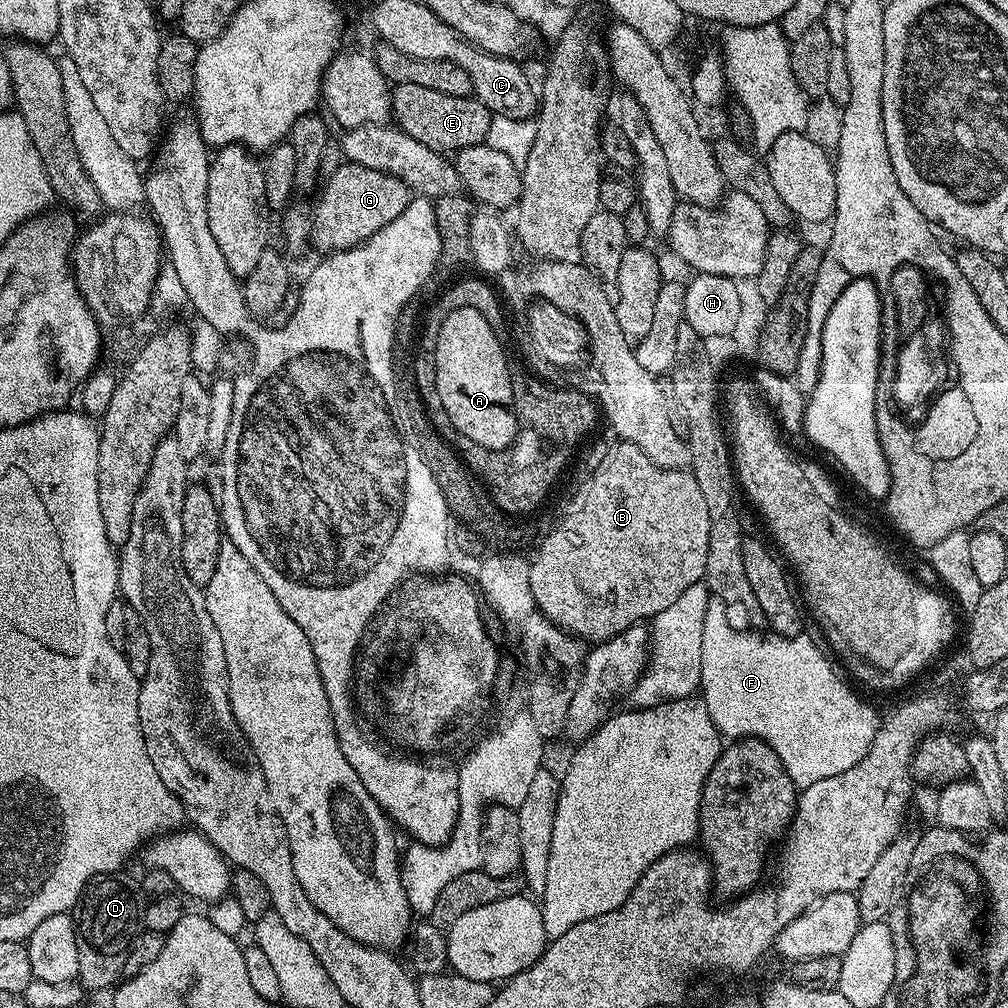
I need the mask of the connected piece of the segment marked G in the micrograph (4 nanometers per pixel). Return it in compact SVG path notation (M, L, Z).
M344 162L341 165L341 168L336 168L329 174L328 181L324 184L324 193L321 194L312 216L310 240L313 245L317 244L324 254L345 252L348 248L357 248L358 245L365 244L374 234L378 234L378 230L382 230L382 226L390 226L390 222L394 222L394 218L398 218L398 214L406 210L410 199L408 187L390 174L370 170L361 164Z

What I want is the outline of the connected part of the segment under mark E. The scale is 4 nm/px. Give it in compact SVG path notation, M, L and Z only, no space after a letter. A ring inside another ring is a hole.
M397 84L392 88L392 110L401 132L441 154L455 154L462 148L485 143L494 117L486 105L471 95L452 97L414 84Z

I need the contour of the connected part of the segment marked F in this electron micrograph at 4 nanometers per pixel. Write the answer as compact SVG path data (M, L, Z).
M712 598L703 623L701 682L698 689L721 737L755 738L769 744L778 754L784 771L797 786L807 786L850 770L866 754L874 738L878 727L875 710L863 704L836 677L831 662L824 657L823 650L815 644L813 637L768 634L763 640L759 631L739 632L728 621L728 616L730 612L726 605Z

